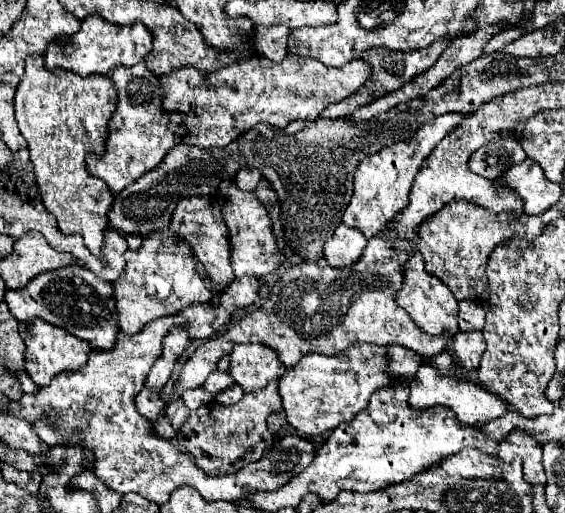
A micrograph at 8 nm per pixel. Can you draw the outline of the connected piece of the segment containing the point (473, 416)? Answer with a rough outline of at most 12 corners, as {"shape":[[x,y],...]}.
{"shape":[[422,366],[410,406],[450,406],[474,428],[500,418],[508,404],[466,378]]}

